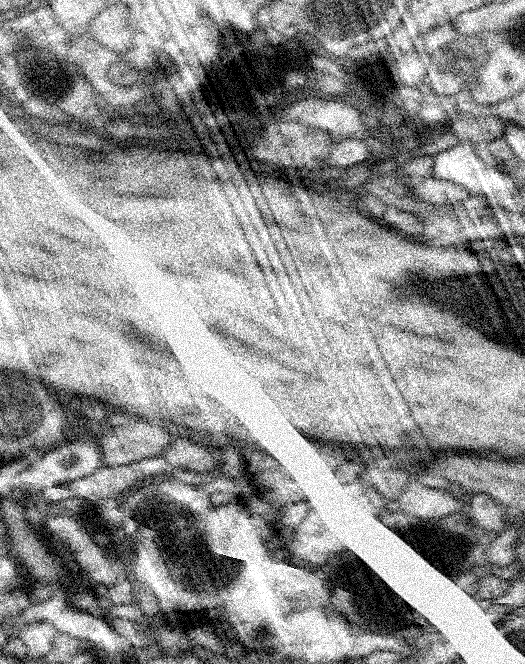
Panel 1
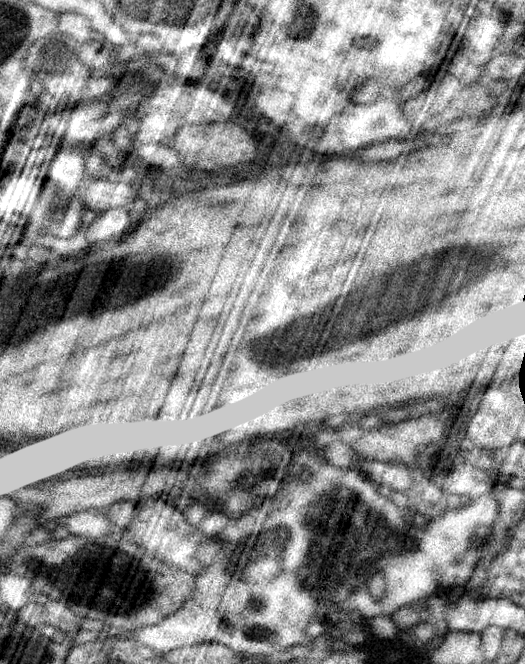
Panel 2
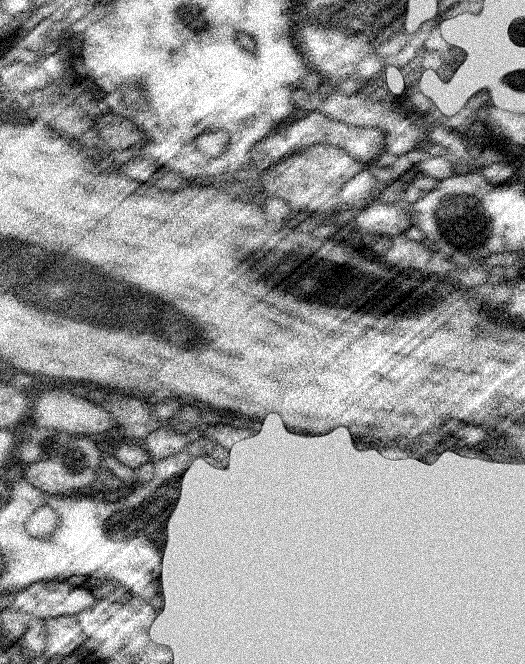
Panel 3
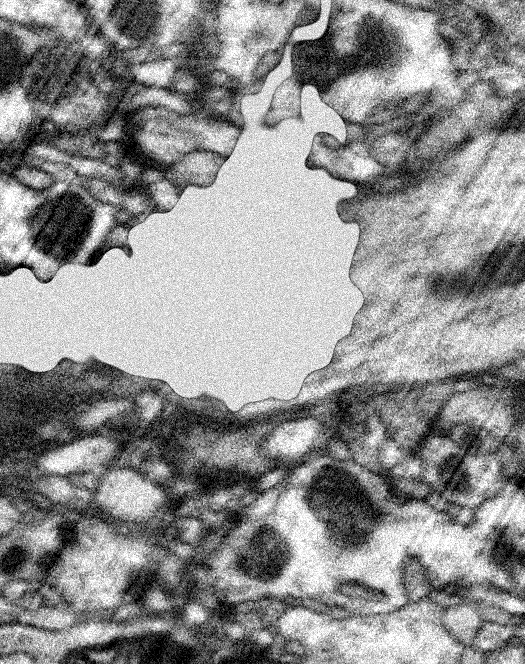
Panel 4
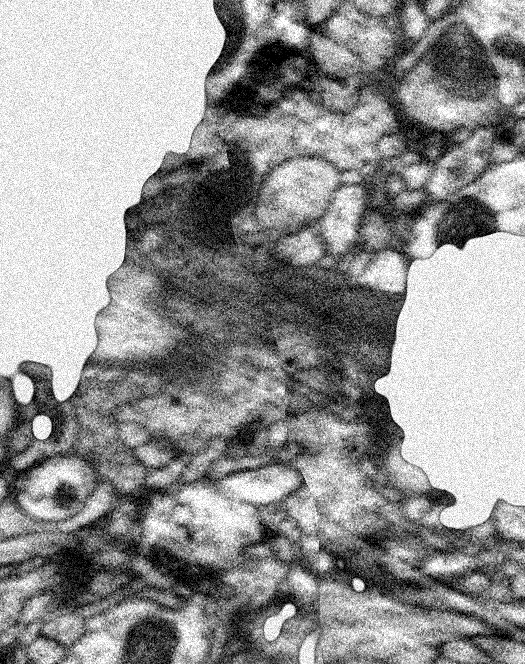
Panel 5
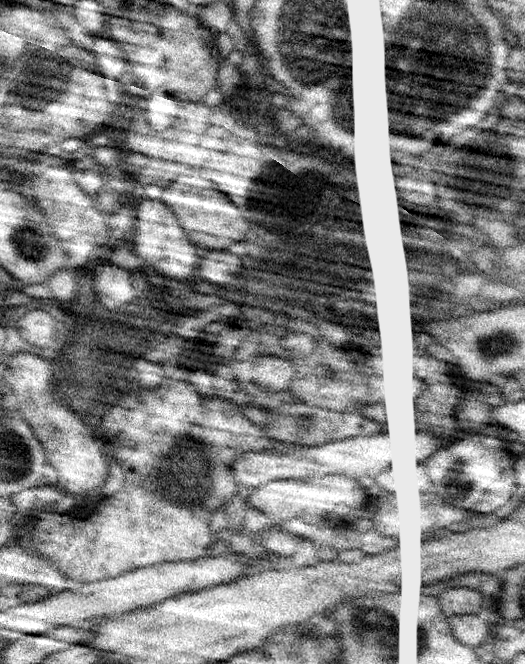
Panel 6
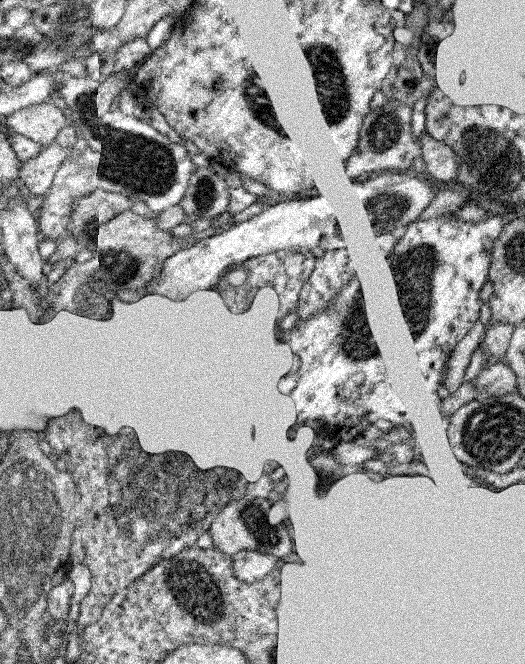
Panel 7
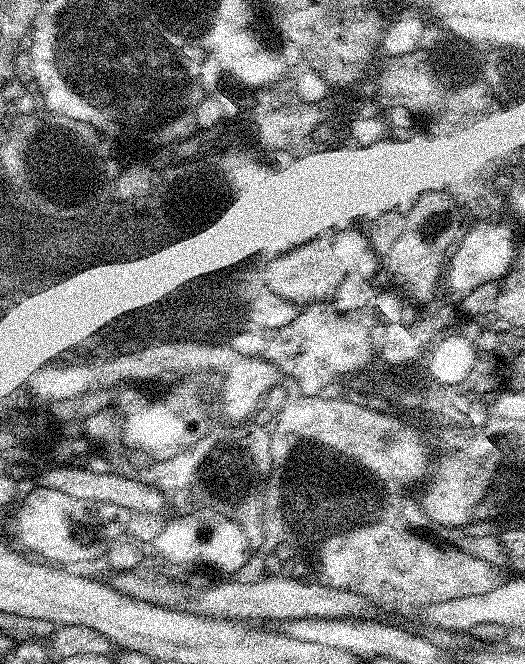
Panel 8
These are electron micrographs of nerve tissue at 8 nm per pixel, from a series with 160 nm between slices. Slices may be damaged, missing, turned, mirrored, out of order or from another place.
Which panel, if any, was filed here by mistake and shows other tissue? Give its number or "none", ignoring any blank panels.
7

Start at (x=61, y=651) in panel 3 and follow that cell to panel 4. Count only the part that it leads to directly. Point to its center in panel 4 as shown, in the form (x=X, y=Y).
(x=461, y=622)

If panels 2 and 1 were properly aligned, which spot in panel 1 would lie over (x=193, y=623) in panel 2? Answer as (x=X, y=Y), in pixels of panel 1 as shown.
(x=336, y=627)

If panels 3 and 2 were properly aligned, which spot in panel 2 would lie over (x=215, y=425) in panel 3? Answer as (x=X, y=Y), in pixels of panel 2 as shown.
(x=312, y=437)

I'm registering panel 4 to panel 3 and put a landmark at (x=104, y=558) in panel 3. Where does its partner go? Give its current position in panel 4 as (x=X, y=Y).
(x=420, y=558)

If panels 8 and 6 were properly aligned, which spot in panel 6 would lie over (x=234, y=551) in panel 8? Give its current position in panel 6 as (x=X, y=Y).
(x=287, y=510)

